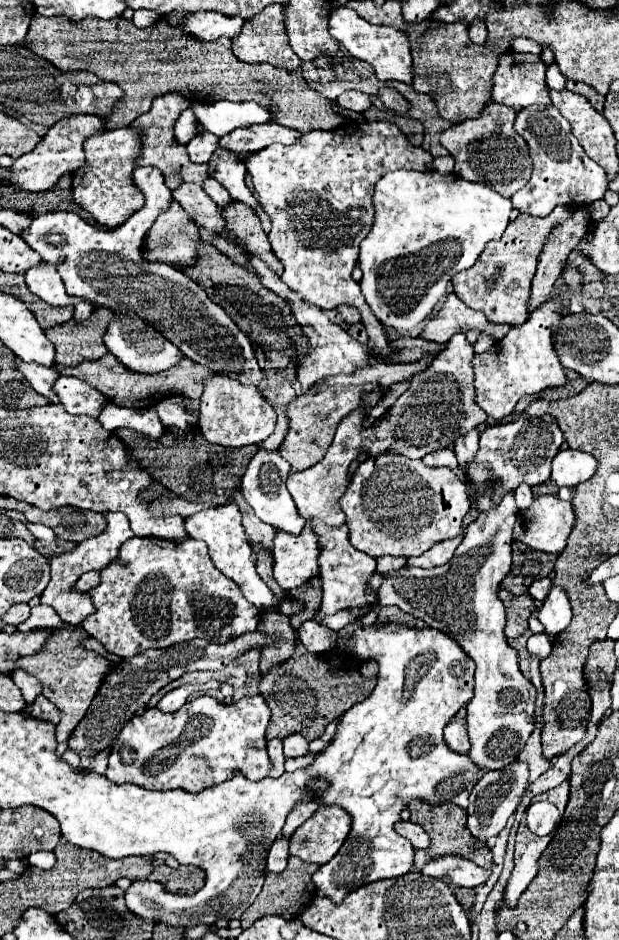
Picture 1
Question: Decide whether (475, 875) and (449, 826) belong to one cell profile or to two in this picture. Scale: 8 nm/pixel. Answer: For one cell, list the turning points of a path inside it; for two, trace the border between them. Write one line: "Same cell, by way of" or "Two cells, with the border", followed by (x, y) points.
Two cells, with the border (422, 872), (431, 860), (443, 856), (460, 856), (473, 861), (482, 869), (491, 870)

